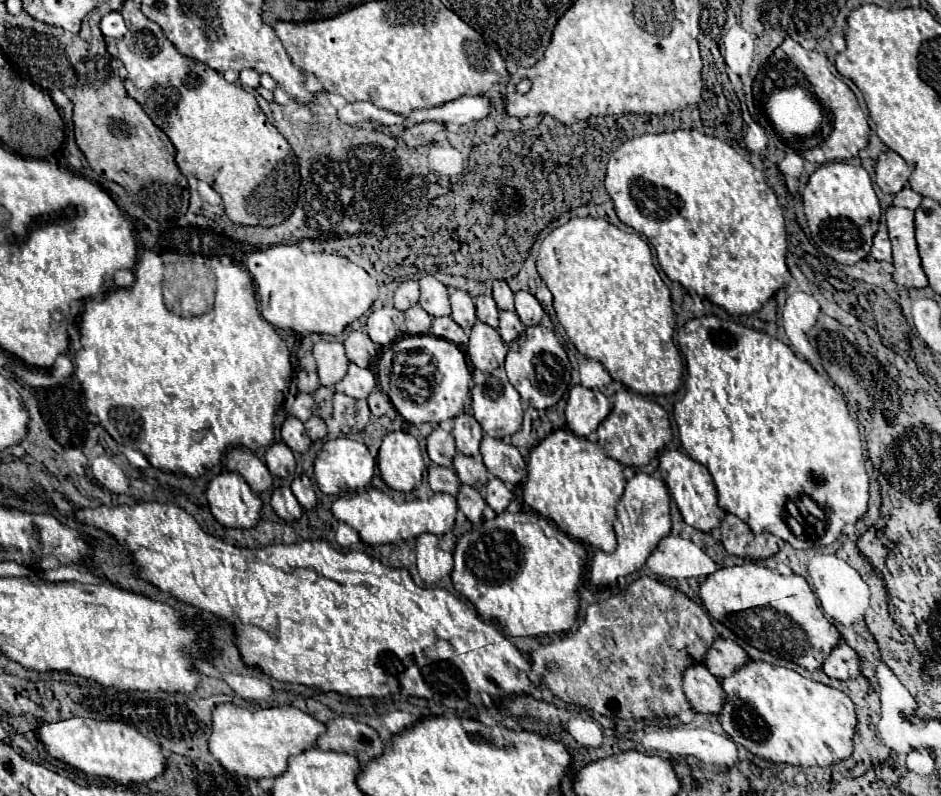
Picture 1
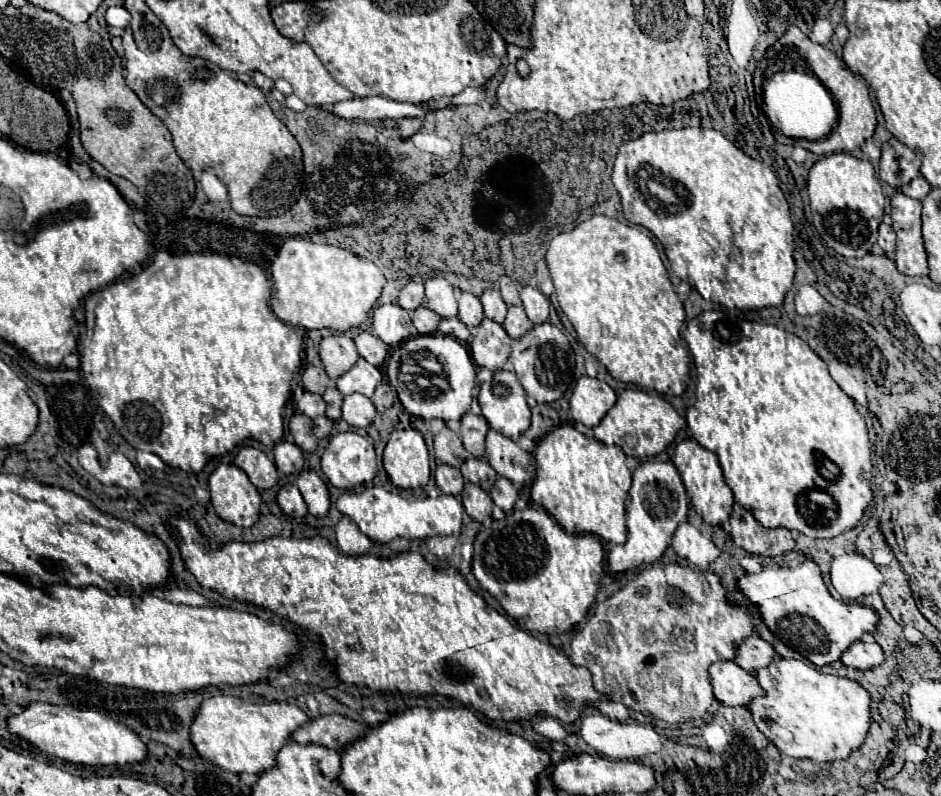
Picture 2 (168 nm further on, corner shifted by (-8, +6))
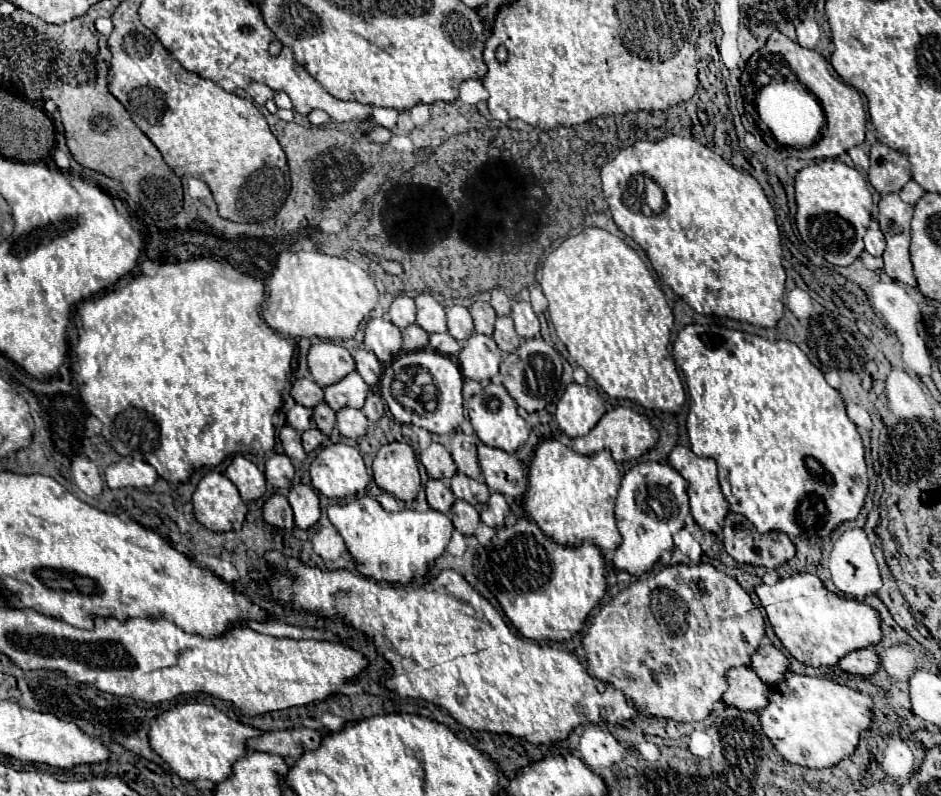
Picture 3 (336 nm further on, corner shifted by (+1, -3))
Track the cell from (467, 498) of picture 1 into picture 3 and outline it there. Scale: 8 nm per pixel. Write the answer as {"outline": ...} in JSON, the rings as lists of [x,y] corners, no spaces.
{"outline":[[[455,500],[449,516],[451,516],[451,520],[453,520],[453,526],[455,526],[461,534],[475,534],[477,526],[481,524],[481,518],[479,518],[477,508],[471,506],[469,502],[463,502],[463,500]]]}

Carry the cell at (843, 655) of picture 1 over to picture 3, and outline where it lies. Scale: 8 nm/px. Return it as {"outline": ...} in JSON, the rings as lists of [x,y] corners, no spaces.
{"outline":[[[869,646],[869,648],[861,648],[861,650],[849,652],[845,658],[841,658],[839,666],[841,666],[841,670],[845,670],[849,674],[869,676],[869,674],[877,672],[879,658],[877,658],[873,646]]]}

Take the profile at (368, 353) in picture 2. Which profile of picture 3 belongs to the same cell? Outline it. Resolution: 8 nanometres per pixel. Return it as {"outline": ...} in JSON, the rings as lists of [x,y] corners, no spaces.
{"outline":[[[355,350],[353,352],[353,360],[355,360],[355,370],[361,374],[361,378],[371,386],[379,380],[381,372],[383,372],[383,366],[379,362],[379,358],[375,358],[375,354],[371,354],[369,350]]]}

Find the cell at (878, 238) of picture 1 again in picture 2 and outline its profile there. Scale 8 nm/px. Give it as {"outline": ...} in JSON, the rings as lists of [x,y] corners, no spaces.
{"outline":[[[886,223],[880,225],[878,245],[880,245],[886,253],[888,253],[888,251],[894,251],[894,247],[896,247],[896,233],[894,233],[894,229],[892,229],[890,225],[886,225]]]}

